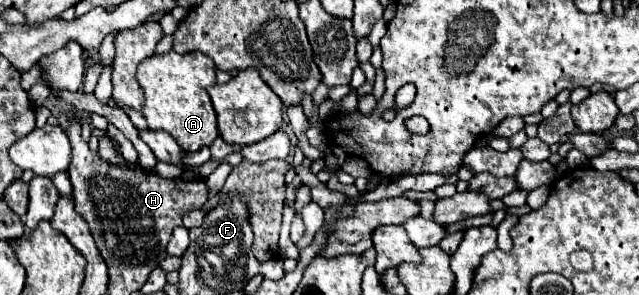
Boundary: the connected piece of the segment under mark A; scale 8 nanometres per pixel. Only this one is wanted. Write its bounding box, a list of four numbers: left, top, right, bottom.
[136,51,218,151]

